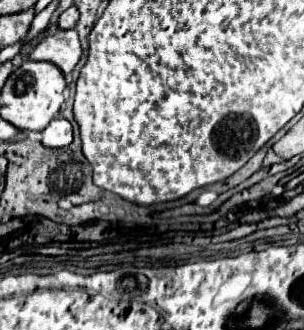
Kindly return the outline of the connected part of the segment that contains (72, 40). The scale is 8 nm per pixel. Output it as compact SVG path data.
M68 29L68 31L56 31L50 37L42 39L30 53L30 59L54 63L58 69L62 69L64 75L68 75L80 61L80 55L82 49L78 33L74 29Z

